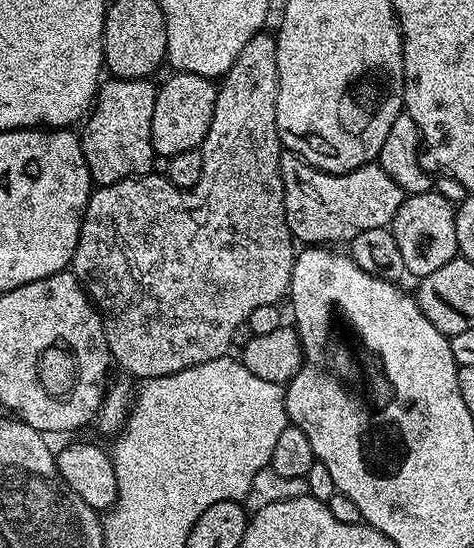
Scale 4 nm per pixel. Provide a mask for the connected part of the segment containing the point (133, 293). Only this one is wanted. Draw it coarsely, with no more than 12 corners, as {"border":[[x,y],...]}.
{"border":[[277,47],[218,82],[201,179],[100,185],[69,266],[138,379],[291,288]]}

